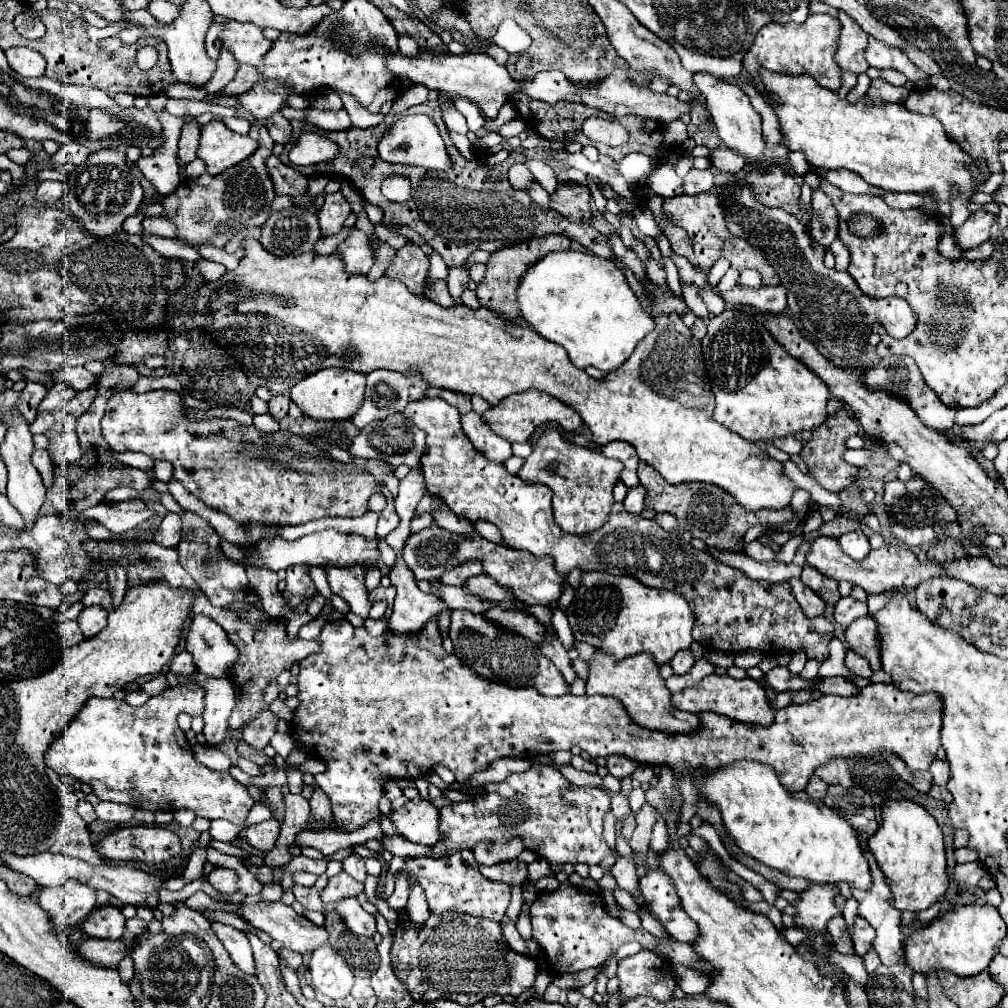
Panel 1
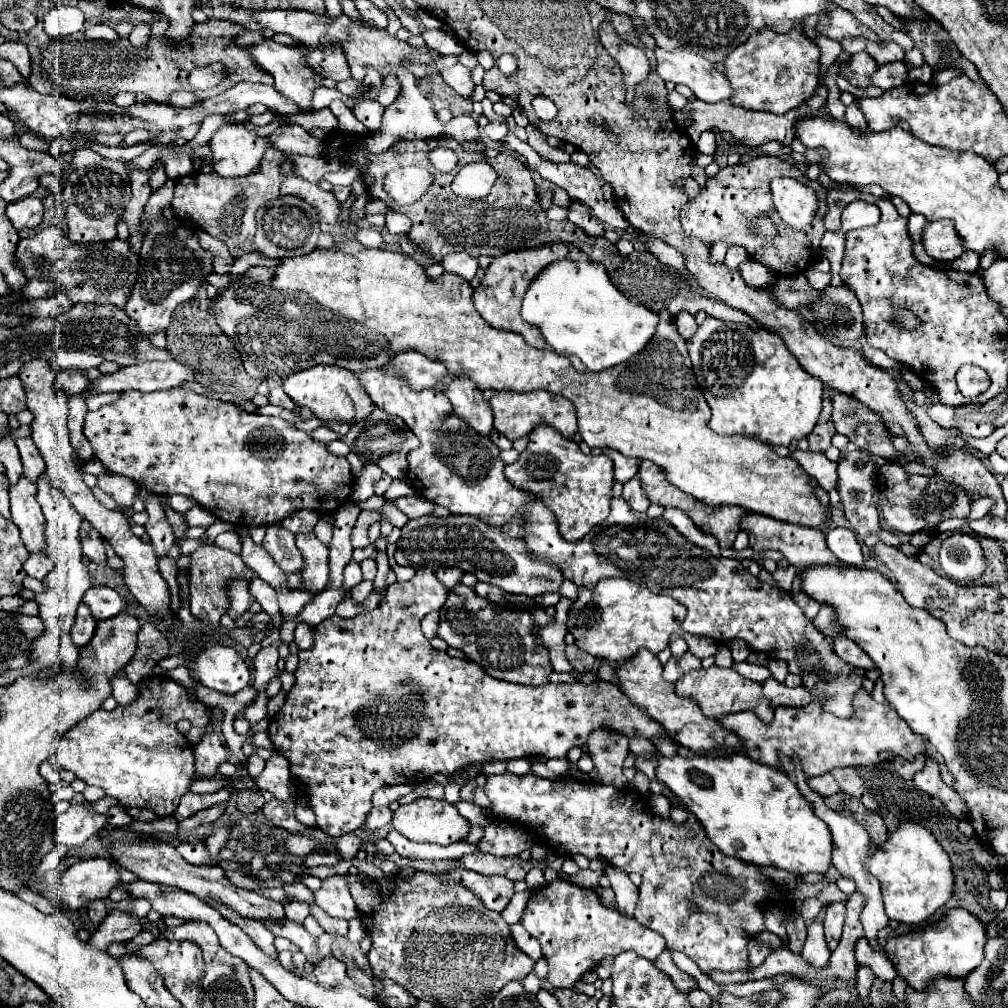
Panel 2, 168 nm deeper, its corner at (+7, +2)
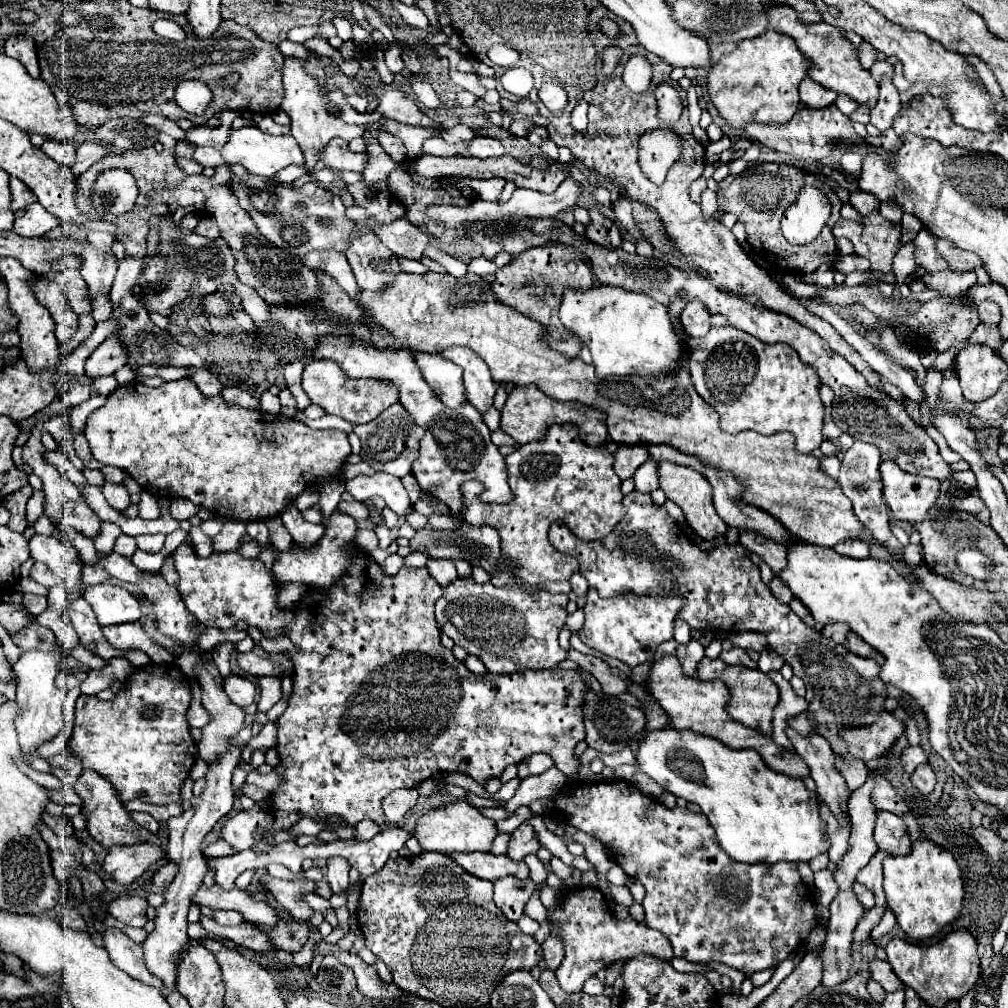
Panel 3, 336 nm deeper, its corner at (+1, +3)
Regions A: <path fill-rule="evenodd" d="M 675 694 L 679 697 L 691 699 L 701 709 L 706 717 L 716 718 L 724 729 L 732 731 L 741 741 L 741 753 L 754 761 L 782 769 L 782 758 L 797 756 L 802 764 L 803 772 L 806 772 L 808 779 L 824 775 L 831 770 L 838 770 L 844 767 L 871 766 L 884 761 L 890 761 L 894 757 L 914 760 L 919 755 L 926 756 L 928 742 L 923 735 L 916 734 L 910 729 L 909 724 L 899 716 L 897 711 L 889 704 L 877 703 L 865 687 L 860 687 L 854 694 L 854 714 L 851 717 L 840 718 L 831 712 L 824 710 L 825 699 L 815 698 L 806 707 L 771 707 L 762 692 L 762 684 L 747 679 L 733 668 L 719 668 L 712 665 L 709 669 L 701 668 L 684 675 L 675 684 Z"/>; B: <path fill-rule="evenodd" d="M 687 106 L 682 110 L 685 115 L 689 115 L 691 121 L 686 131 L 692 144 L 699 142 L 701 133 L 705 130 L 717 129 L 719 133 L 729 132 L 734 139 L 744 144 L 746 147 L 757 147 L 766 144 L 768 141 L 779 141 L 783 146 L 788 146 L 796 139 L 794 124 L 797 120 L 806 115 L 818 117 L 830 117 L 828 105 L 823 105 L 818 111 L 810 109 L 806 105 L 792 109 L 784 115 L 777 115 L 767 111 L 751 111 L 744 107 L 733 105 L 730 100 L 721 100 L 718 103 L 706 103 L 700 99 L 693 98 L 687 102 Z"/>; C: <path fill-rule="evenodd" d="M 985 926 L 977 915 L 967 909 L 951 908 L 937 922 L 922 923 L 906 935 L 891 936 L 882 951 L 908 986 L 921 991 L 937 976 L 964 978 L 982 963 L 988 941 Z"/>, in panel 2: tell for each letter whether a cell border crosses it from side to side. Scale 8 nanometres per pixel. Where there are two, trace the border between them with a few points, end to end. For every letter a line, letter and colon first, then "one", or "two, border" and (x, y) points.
A: two, border (774, 708), (773, 717), (766, 723), (752, 710), (728, 713), (719, 715), (716, 718)
B: one
C: one

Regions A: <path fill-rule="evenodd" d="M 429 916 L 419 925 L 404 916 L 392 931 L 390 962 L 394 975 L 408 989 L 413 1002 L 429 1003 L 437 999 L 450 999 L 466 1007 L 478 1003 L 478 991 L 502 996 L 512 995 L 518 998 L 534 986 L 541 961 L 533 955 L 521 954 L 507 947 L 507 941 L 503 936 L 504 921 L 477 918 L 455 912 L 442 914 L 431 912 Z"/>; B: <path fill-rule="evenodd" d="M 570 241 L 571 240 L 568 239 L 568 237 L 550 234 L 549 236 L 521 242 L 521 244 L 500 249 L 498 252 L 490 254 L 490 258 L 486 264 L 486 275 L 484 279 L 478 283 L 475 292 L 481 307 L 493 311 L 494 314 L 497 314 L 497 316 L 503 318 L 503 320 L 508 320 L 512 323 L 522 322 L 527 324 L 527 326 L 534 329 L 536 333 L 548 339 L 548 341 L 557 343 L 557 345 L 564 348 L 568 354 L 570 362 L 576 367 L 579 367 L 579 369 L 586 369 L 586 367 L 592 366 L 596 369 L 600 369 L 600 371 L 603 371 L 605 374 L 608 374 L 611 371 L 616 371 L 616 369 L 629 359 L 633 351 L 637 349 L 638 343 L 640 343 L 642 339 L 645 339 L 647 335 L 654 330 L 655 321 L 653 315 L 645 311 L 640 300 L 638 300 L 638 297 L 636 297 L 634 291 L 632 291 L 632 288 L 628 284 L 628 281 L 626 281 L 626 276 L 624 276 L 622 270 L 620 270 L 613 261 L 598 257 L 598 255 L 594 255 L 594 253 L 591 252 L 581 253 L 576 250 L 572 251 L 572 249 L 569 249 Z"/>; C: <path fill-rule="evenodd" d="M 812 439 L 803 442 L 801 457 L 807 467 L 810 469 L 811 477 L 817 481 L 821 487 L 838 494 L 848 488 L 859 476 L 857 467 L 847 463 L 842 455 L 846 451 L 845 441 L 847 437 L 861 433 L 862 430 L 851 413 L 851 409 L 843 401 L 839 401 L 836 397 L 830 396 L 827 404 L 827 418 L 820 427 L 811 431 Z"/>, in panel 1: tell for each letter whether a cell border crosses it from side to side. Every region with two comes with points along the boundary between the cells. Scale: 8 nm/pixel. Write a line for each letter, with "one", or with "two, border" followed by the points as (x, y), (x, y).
A: one
B: two, border (568, 249), (548, 252), (519, 280), (516, 300), (522, 321)
C: one

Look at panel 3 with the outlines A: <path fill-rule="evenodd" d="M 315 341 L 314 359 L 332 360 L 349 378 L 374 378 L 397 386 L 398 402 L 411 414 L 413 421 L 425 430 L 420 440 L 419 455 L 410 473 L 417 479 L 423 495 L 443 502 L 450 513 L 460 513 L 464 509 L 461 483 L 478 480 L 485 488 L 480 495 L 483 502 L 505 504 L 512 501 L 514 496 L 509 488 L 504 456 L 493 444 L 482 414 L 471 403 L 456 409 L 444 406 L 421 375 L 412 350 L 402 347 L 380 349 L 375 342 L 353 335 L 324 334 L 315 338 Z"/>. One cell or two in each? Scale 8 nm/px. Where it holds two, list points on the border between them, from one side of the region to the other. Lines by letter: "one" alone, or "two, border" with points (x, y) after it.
A: one

